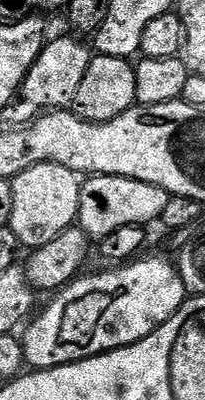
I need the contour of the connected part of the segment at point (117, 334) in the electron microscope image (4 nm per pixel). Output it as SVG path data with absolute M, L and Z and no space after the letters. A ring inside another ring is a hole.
M142 258L107 268L111 270L104 274L91 274L88 278L79 276L68 282L22 331L24 363L32 371L68 366L70 362L95 358L108 350L132 346L137 340L161 328L165 320L183 307L189 292L183 287L174 261Z

